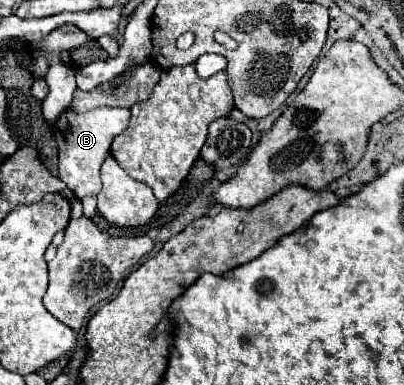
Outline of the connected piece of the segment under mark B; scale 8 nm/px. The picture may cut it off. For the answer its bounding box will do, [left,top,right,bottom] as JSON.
[53,108,131,198]

